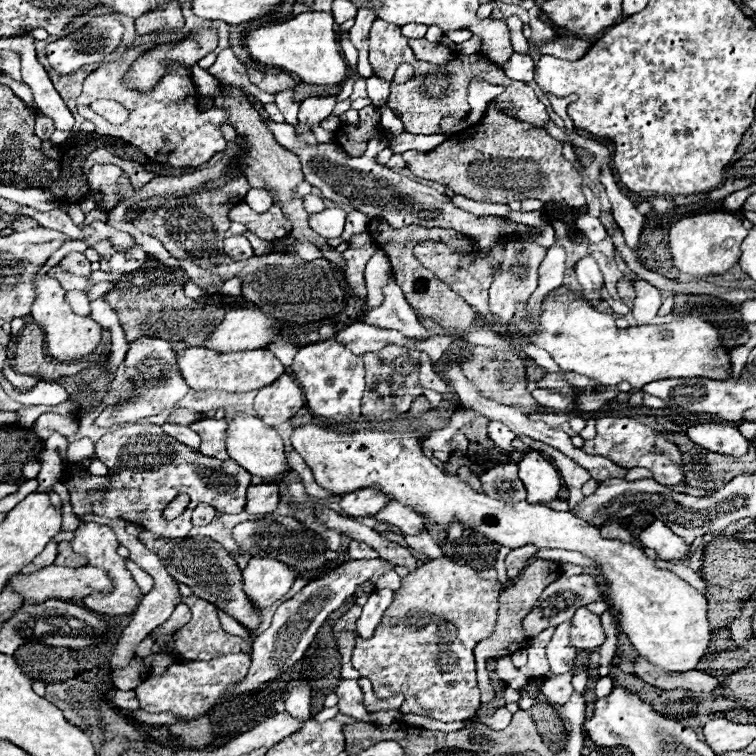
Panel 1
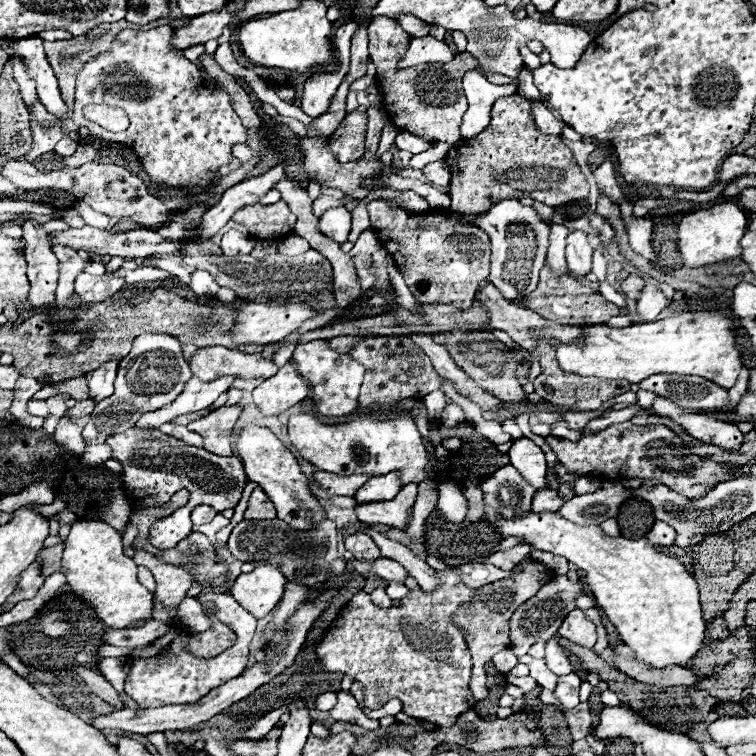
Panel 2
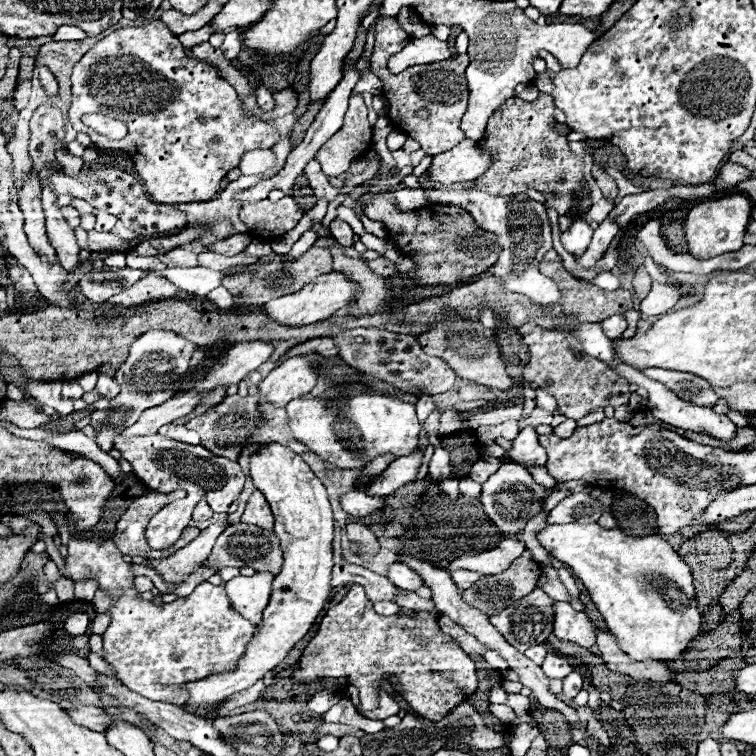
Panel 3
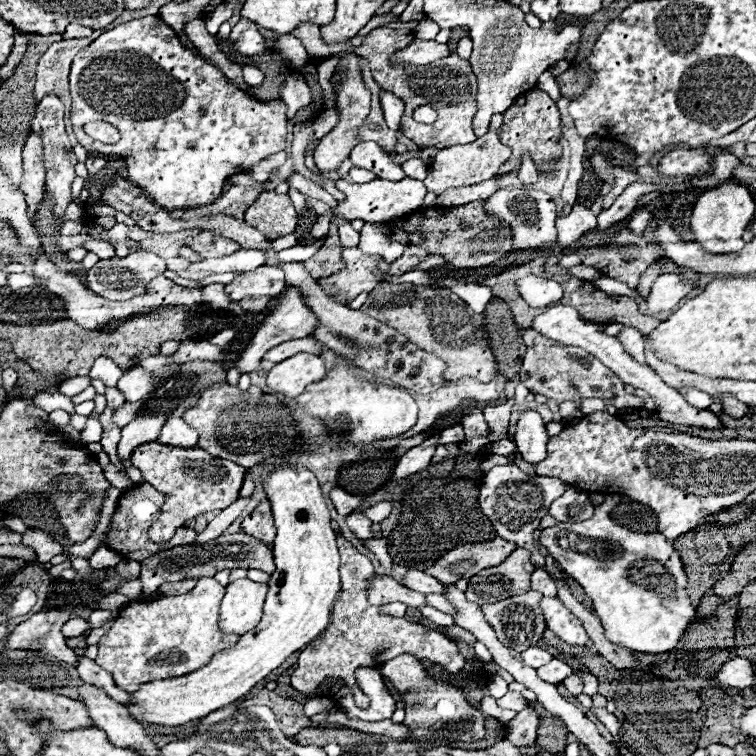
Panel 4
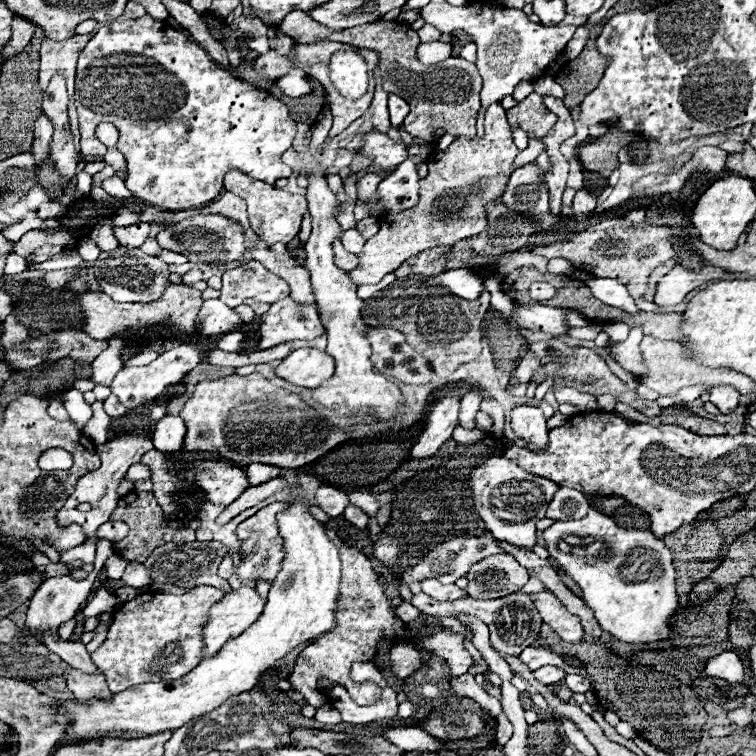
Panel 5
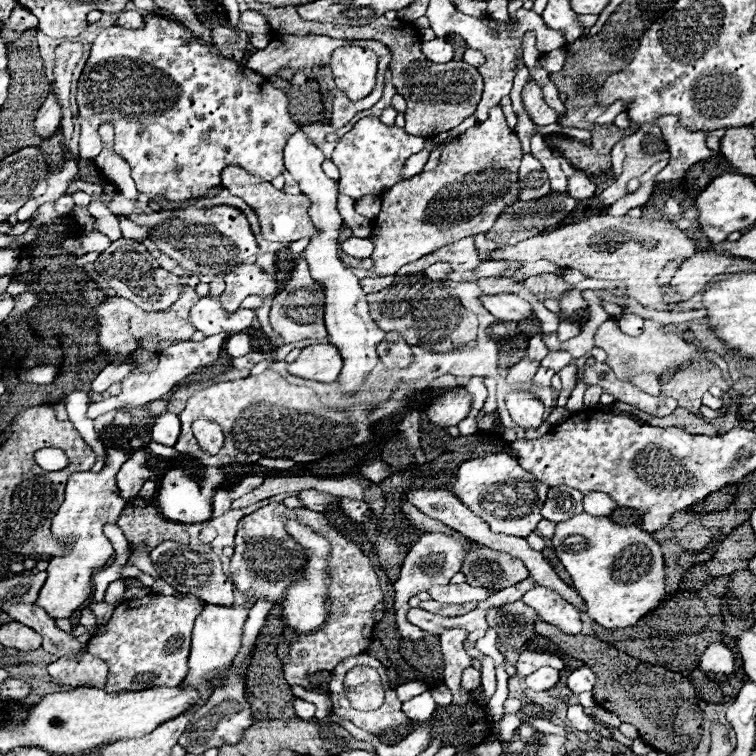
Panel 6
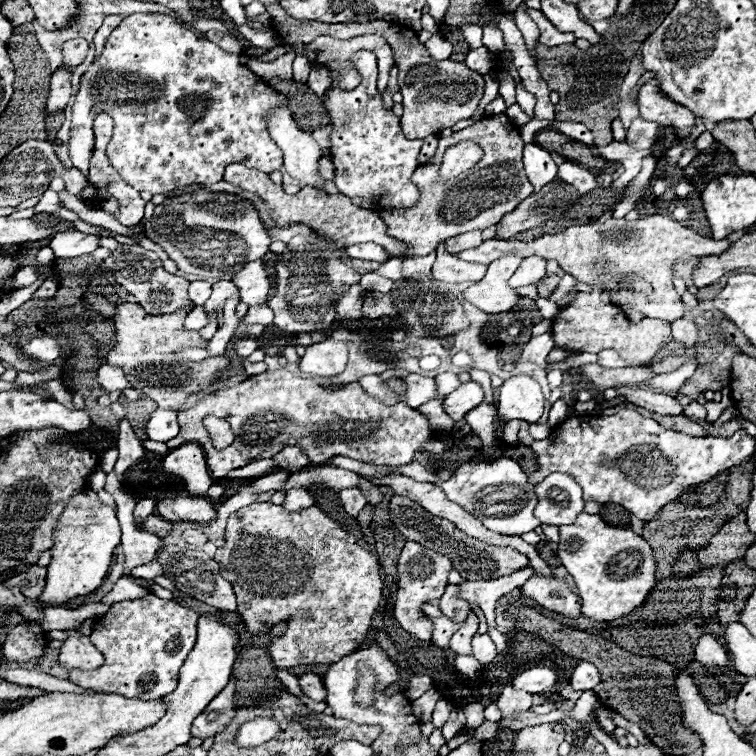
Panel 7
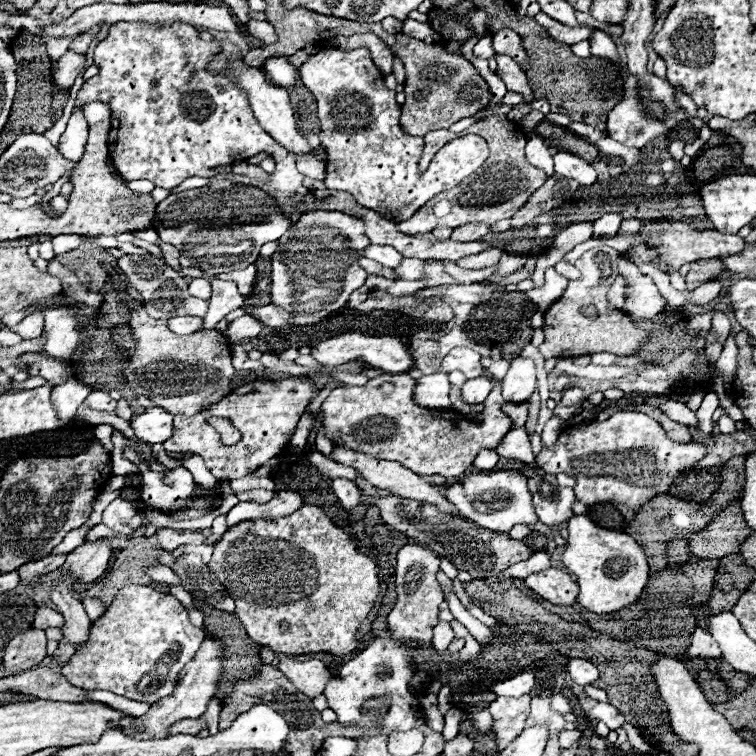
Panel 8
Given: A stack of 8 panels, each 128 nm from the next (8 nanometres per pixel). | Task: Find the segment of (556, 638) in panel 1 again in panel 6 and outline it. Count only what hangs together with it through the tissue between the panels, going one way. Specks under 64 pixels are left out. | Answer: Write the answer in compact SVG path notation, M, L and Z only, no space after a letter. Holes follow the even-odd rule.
M544 666L540 670L536 670L534 674L526 676L526 686L536 690L536 692L542 692L542 690L550 690L552 686L558 684L558 678L560 678L560 670L554 670L550 666Z

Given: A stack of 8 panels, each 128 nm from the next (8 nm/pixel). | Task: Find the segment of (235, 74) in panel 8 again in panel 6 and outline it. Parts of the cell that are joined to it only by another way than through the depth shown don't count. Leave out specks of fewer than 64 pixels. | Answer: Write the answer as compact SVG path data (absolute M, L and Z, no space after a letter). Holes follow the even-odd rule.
M300 130L290 136L290 140L286 142L286 148L284 148L284 164L286 164L286 170L294 176L294 180L298 180L298 184L302 186L302 192L306 196L310 196L312 204L310 204L308 214L314 222L314 228L318 230L318 234L310 240L310 244L306 246L302 256L308 262L312 278L324 290L324 296L326 296L324 322L328 328L330 344L336 344L336 348L344 360L342 372L338 376L340 392L342 394L356 394L362 390L366 374L370 374L372 368L378 364L376 344L380 340L384 340L386 332L382 332L376 326L376 322L368 316L368 302L366 302L366 294L358 286L358 276L352 274L350 268L346 268L338 260L338 254L336 254L338 230L342 226L342 218L340 218L338 206L336 206L338 204L338 182L328 178L322 172L322 162L324 162L322 150L316 148Z

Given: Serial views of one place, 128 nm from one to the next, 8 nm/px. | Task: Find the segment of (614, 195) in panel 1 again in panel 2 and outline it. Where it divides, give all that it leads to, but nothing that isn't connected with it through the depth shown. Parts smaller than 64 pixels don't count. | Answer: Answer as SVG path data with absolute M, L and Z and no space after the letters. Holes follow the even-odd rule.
M618 200L618 206L620 206L620 214L622 214L622 220L626 224L626 232L628 232L628 238L630 238L630 246L634 252L638 252L640 256L648 258L648 260L654 260L654 252L652 252L652 246L650 246L650 234L652 234L652 222L646 220L646 218L636 218L632 214L632 204L628 200Z

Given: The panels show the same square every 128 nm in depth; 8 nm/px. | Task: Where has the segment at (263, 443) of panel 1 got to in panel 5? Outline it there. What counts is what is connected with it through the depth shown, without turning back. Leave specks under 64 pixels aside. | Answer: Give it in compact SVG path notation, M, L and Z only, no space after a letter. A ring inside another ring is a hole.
M294 488L290 498L288 508L276 514L280 536L284 540L282 568L270 586L266 608L256 624L252 624L236 640L224 644L216 656L202 660L180 680L144 682L114 694L110 702L94 700L90 706L80 704L78 700L66 700L64 706L72 714L72 724L66 726L66 734L72 740L88 740L120 730L144 734L176 730L192 718L212 712L224 704L224 700L238 696L238 692L250 692L264 670L272 668L290 650L334 628L340 584L338 548L326 536L324 522L310 514L310 504Z

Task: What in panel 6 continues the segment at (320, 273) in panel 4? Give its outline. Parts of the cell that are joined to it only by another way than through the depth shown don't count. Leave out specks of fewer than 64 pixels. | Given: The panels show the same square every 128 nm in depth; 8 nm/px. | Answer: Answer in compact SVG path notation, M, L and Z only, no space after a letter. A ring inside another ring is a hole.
M340 252L340 260L348 266L348 268L362 268L369 270L370 266L373 266L371 258L367 259L357 259L352 258L352 256L348 256L348 254L344 254L344 252Z

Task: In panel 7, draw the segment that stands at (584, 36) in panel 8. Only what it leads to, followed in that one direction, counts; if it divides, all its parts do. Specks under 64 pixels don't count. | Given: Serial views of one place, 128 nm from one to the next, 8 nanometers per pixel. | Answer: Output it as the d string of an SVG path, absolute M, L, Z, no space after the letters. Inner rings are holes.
M530 8L530 10L526 10L526 12L528 12L528 16L530 16L534 22L538 22L538 26L540 26L540 44L544 44L544 46L548 46L548 48L554 48L554 46L560 46L560 44L572 44L572 42L576 40L572 34L558 32L558 30L550 24L550 20L546 20L546 16L542 16L540 10Z

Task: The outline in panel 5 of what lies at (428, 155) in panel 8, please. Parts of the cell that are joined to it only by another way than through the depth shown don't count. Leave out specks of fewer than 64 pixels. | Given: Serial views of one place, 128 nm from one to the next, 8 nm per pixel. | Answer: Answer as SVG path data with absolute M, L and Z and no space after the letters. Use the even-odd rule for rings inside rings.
M492 104L486 110L486 134L482 138L458 138L448 150L436 150L428 156L428 176L420 180L420 200L414 208L388 213L380 230L370 238L358 256L360 264L348 272L356 286L378 284L388 272L394 272L406 258L432 246L452 246L458 240L480 234L486 228L484 204L500 200L518 148L512 142L506 110Z

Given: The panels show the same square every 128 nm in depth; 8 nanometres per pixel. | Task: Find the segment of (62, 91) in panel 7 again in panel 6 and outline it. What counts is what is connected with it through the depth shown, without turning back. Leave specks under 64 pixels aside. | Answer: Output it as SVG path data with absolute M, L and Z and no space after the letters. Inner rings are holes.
M50 92L48 98L46 98L46 102L42 104L42 108L38 110L36 120L34 120L36 134L38 134L42 140L54 136L54 132L58 130L58 126L60 126L60 118L62 118L60 112L62 112L62 110L60 110L60 104L56 104L54 94Z

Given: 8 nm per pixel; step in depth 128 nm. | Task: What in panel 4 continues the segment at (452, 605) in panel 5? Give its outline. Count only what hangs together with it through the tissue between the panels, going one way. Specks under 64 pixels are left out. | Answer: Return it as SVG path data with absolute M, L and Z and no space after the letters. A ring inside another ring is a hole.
M374 574L372 580L368 580L368 600L370 604L388 604L388 602L402 602L410 608L418 608L426 604L426 598L400 582L396 582L390 576L378 576ZM530 590L496 604L484 604L482 612L502 644L524 652L524 648L536 646L546 630L546 620L540 612L540 600L542 594Z

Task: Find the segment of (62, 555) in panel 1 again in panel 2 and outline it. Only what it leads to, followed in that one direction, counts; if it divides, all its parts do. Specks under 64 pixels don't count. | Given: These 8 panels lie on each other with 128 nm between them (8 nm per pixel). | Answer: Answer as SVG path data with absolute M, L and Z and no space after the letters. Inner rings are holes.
M56 544L52 548L44 548L38 558L42 562L42 574L44 576L50 576L54 572L62 572L62 564L60 564L60 556L64 552L64 546L62 544Z

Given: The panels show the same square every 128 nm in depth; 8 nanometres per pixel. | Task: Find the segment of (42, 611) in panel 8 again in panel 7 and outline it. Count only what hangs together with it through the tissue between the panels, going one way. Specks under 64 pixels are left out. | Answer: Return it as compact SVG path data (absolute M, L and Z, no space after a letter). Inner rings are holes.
M46 606L44 608L44 620L42 620L42 628L44 630L68 630L68 628L74 628L74 626L80 626L76 620L74 620L74 610L68 610L68 608L52 608L52 606Z

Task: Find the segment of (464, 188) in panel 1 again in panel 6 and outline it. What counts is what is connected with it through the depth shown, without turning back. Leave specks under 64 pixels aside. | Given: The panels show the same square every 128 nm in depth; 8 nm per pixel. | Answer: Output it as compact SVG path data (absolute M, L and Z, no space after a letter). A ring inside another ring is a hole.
M532 80L524 92L522 92L522 100L524 100L524 110L526 114L530 116L530 120L536 124L536 126L548 126L548 124L554 124L558 118L556 118L556 112L544 102L542 98L542 90L540 86Z

